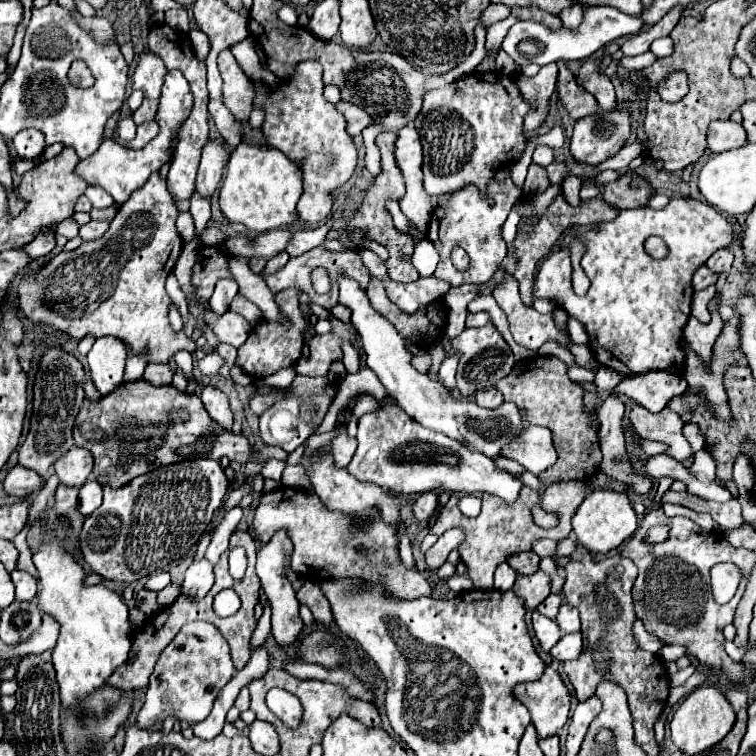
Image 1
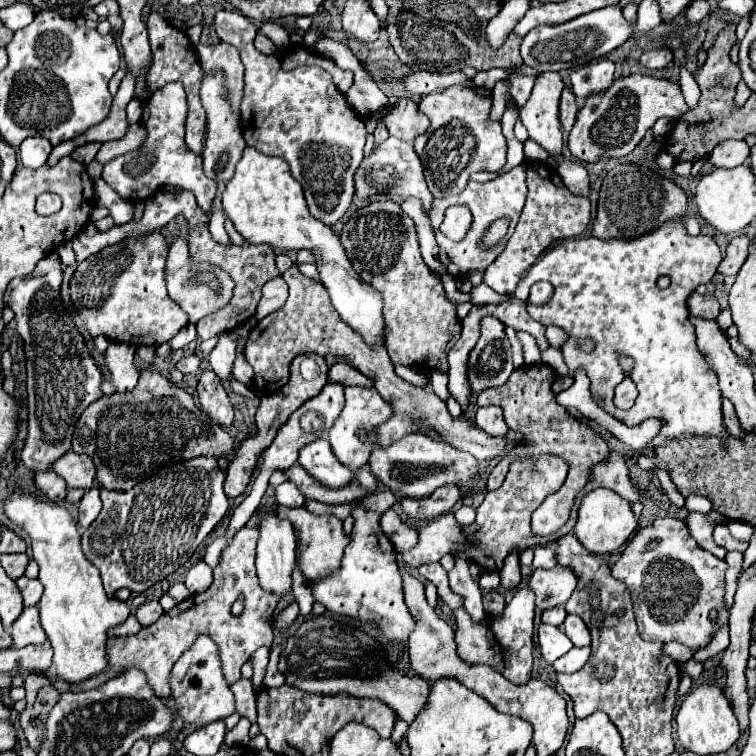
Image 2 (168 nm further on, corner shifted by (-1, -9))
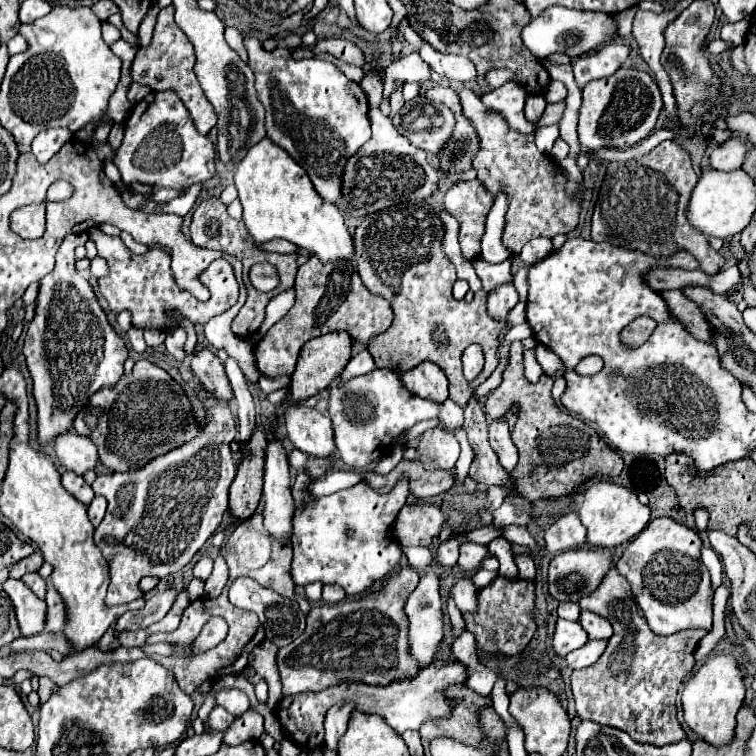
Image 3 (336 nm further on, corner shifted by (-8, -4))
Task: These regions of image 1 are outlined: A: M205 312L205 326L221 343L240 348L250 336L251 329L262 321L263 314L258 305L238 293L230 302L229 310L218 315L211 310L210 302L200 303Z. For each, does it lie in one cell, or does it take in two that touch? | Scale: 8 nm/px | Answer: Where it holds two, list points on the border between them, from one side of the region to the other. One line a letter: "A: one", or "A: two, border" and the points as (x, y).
A: two, border (228, 310), (241, 314), (252, 328)

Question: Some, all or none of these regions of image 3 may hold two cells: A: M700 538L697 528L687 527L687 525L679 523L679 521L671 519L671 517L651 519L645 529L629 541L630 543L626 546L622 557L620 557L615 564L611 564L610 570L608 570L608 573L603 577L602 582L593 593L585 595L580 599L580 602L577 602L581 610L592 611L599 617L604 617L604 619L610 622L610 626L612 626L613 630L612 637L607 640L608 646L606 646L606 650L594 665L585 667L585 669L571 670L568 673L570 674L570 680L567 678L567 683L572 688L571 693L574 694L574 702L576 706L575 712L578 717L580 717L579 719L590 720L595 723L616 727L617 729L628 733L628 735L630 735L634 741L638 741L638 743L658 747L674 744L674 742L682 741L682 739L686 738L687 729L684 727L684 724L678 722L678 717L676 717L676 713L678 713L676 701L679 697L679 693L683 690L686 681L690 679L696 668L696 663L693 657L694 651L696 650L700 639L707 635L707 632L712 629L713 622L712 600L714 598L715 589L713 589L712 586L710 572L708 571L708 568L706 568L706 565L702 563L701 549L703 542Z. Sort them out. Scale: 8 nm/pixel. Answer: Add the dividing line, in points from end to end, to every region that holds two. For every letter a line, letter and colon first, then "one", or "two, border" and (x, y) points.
A: two, border (615, 563), (652, 631), (667, 635), (702, 628), (706, 632)

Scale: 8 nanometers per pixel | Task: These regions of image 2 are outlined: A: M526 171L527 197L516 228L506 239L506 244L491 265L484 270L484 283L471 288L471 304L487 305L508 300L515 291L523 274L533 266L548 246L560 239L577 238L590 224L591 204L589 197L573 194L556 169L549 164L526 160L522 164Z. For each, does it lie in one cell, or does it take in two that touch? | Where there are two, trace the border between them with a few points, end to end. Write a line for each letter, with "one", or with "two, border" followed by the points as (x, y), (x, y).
A: two, border (483, 285), (496, 291), (508, 296)

